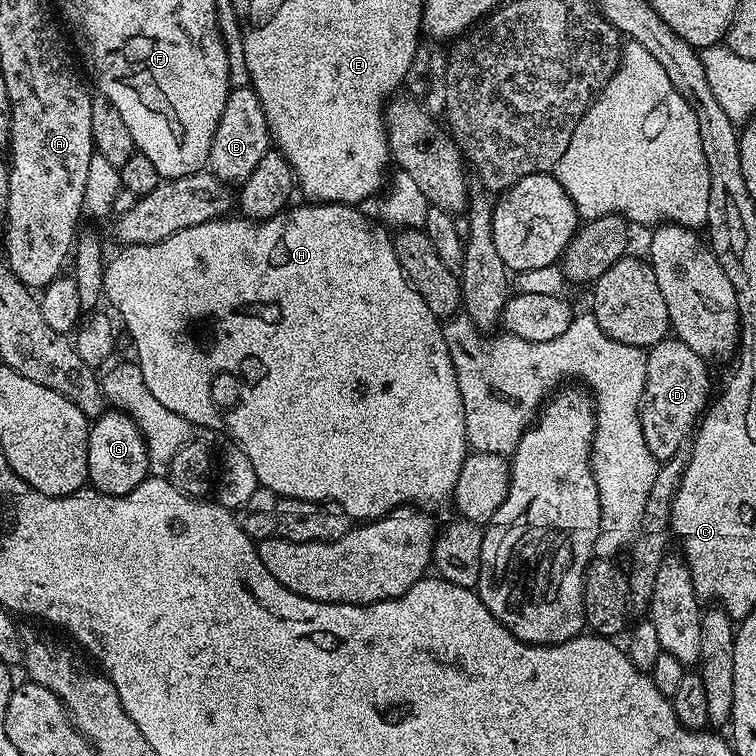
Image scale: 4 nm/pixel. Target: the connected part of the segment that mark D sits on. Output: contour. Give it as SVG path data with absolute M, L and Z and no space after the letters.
M665 338L653 344L646 355L648 357L647 378L644 380L644 392L640 405L640 425L647 448L658 462L663 462L679 453L678 446L688 434L691 435L695 424L709 405L711 394L707 361L696 351L690 350L690 346L686 346L679 338Z

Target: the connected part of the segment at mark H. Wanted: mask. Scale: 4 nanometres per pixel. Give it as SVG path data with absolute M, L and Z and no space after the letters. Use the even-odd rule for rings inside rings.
M304 202L301 208L295 206L289 207L280 213L279 216L269 220L261 220L259 223L249 222L247 219L228 220L232 218L217 218L209 220L207 224L199 224L193 228L182 230L170 238L166 238L157 244L129 244L121 247L120 253L116 257L109 259L104 265L104 296L109 300L118 311L124 315L124 324L128 327L128 336L132 339L132 344L136 347L135 359L140 365L144 381L150 386L150 392L168 410L183 414L188 421L196 422L200 412L207 408L212 408L216 404L216 396L236 396L236 405L225 414L224 420L228 423L228 428L232 431L233 441L238 442L238 447L254 462L254 472L256 474L256 483L259 487L268 488L276 493L277 497L293 496L303 500L318 500L321 502L331 502L346 514L352 516L353 521L367 522L376 520L384 516L387 512L393 512L395 508L401 506L428 506L424 504L436 504L439 500L444 500L453 495L456 491L458 474L464 465L464 459L470 455L468 439L466 438L466 426L464 425L464 407L462 406L462 394L458 386L456 371L452 365L452 359L448 353L448 347L444 341L444 329L441 321L432 313L430 306L422 298L422 294L412 285L408 275L402 270L398 258L394 254L389 233L384 233L382 229L375 228L366 217L360 213L361 209L356 206L349 206L339 202L331 204L321 204L319 202Z

